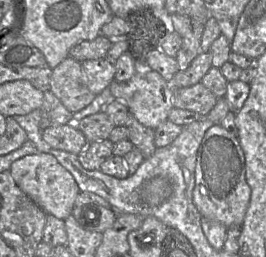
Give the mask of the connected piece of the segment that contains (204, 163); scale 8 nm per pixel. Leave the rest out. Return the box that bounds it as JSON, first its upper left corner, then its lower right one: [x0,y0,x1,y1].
[193,124,250,228]

